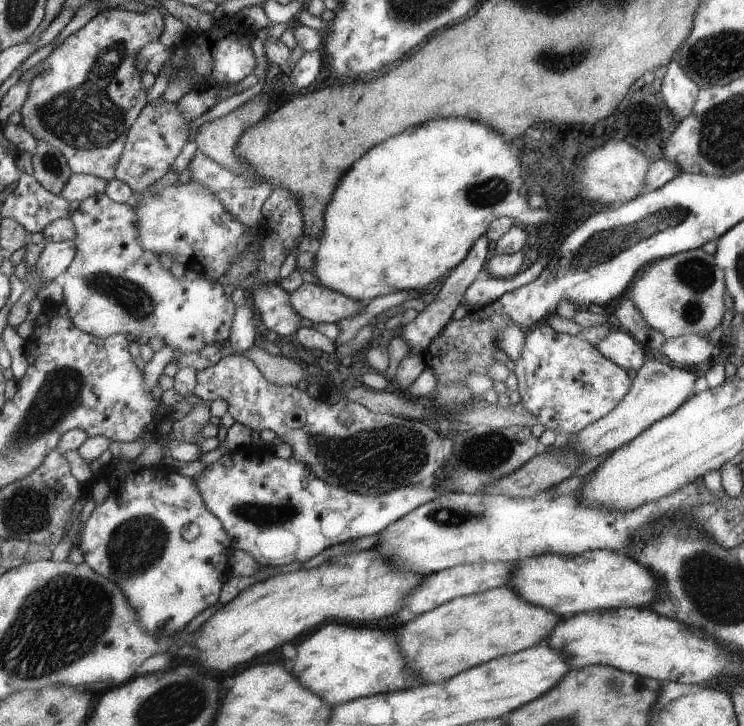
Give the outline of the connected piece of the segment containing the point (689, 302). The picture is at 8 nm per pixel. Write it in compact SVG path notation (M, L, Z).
M702 248L662 258L645 268L642 276L635 280L629 296L650 327L666 339L688 334L704 336L722 320L725 272L716 266L716 260Z

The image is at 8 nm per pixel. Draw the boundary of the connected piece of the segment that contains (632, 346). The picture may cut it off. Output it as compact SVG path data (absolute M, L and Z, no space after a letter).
M611 331L606 338L602 338L596 344L596 348L602 356L626 370L638 372L642 364L647 362L643 347L630 334L624 332Z

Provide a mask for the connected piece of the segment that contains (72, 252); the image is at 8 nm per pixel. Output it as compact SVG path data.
M74 239L58 243L46 243L44 250L40 252L38 262L36 262L36 270L44 278L59 280L73 263L76 254L77 245Z

